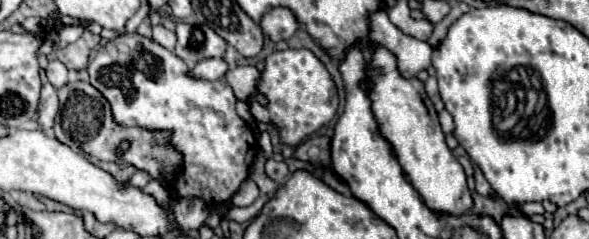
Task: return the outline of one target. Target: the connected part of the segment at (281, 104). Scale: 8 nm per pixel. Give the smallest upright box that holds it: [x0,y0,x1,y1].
[251,50,337,146]

